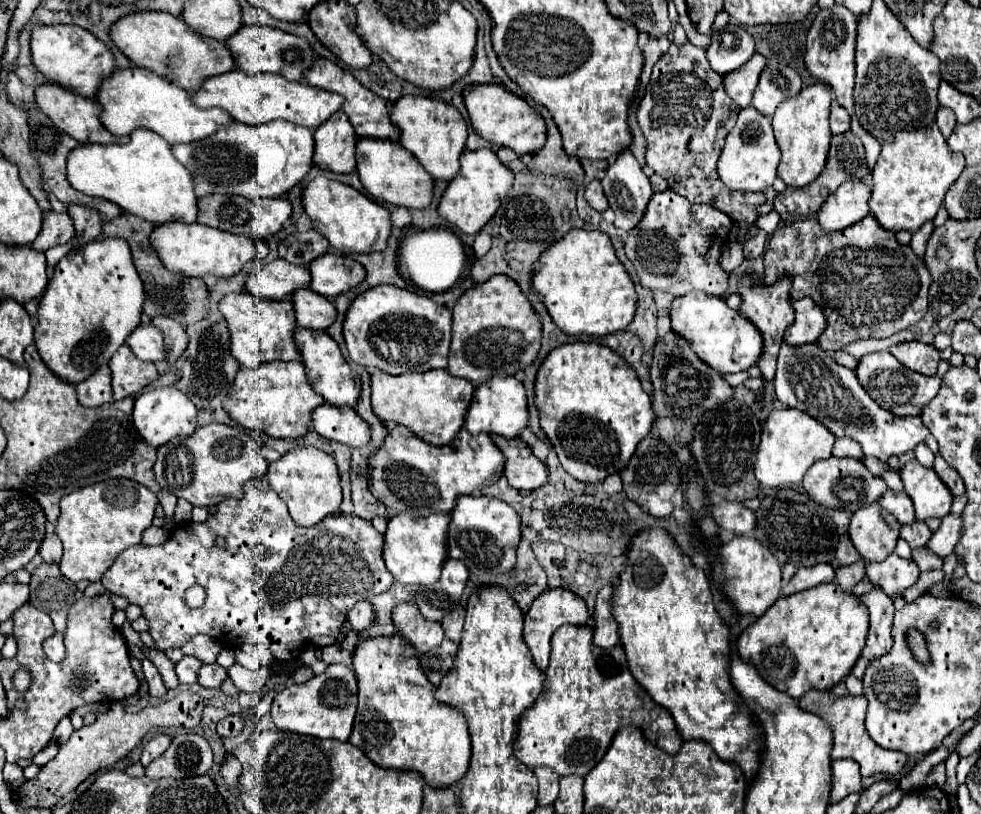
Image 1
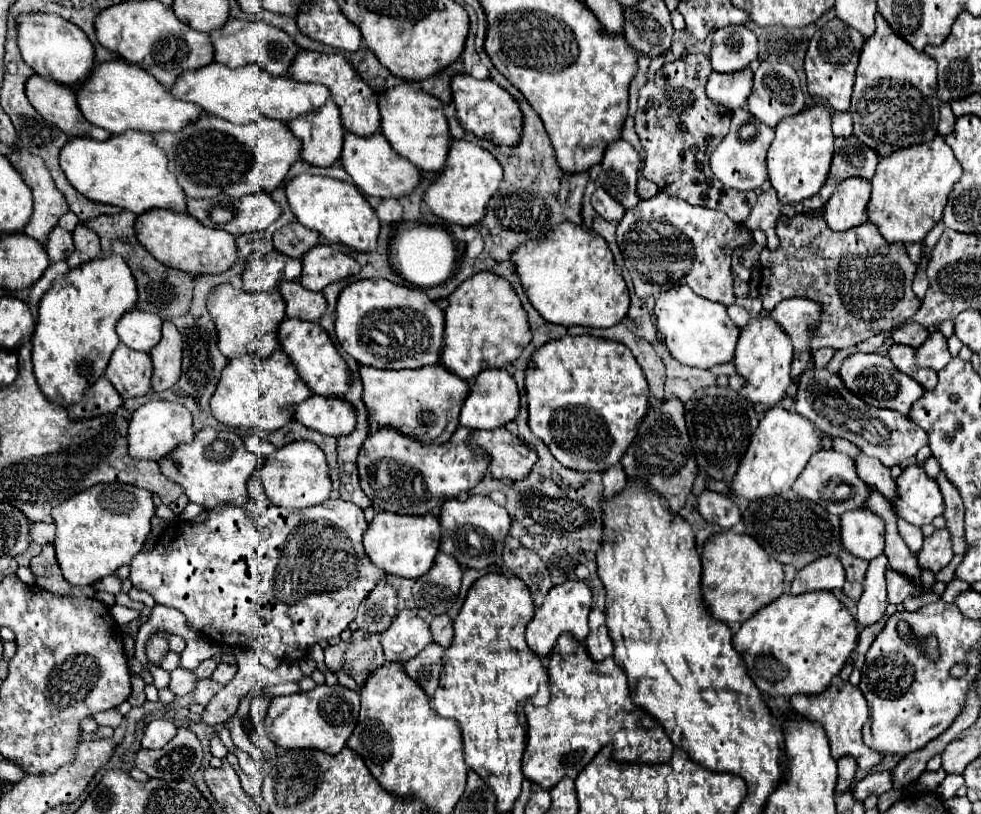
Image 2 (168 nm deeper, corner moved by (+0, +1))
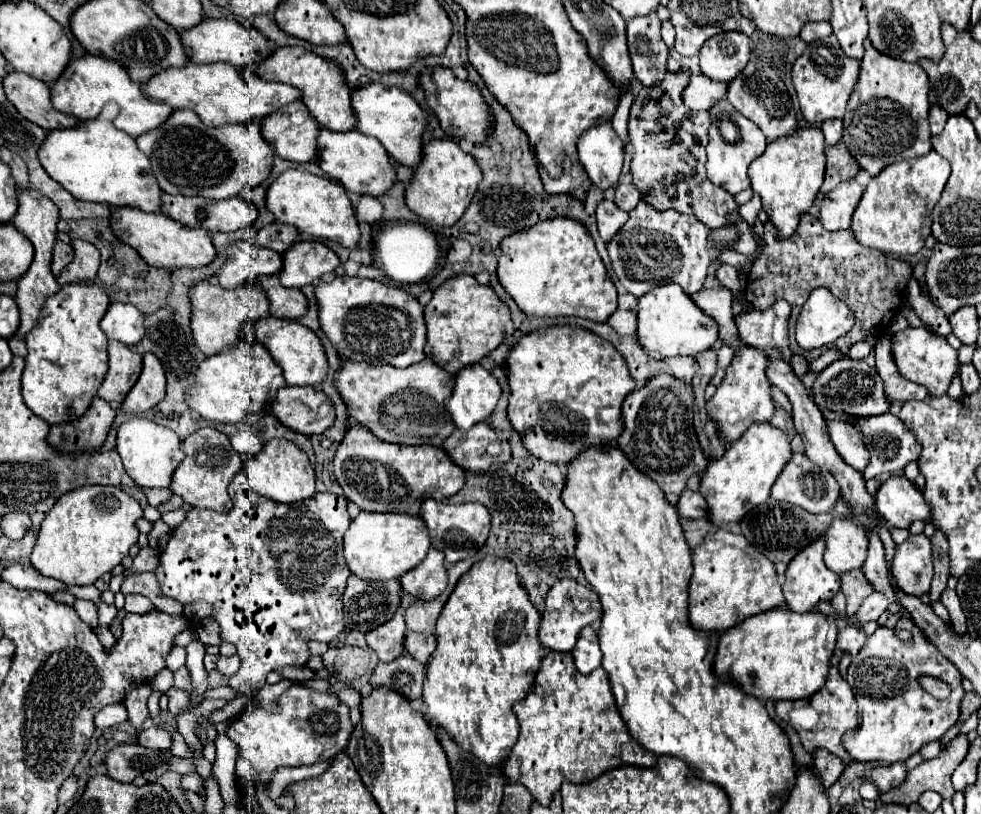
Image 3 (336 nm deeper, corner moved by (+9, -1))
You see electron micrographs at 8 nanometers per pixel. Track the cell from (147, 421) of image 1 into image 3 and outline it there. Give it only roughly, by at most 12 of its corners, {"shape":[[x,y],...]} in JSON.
{"shape":[[148,417],[118,429],[116,449],[140,487],[168,487],[180,437]]}

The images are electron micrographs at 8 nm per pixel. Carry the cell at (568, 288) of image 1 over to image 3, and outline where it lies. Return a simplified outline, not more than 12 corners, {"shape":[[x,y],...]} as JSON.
{"shape":[[586,227],[506,237],[498,279],[532,317],[606,323],[618,293]]}

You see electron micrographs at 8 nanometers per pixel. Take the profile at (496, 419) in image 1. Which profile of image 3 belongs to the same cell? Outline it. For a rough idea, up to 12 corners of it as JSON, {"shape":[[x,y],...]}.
{"shape":[[476,363],[456,375],[446,405],[458,429],[492,415],[498,379]]}

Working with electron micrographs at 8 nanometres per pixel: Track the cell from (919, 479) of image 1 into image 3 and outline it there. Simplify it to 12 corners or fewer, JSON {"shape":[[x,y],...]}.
{"shape":[[892,475],[876,493],[876,509],[890,527],[930,519],[922,491]]}

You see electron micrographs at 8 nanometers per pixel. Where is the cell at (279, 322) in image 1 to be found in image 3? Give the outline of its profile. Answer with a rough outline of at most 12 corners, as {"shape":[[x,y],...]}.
{"shape":[[190,287],[192,335],[210,357],[268,317],[262,287]]}

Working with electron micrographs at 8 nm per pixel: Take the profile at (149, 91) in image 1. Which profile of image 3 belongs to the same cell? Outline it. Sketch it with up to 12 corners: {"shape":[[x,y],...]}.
{"shape":[[84,55],[52,87],[54,109],[84,121],[114,101],[138,137],[174,111],[146,99],[124,67]]}

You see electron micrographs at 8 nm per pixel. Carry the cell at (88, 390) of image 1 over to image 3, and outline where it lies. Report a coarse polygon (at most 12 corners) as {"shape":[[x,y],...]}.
{"shape":[[94,397],[70,423],[52,425],[60,451],[100,449],[116,411]]}

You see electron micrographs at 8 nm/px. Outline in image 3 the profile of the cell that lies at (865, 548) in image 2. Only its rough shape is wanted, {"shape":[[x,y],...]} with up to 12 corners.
{"shape":[[850,519],[826,531],[824,561],[834,573],[860,569],[866,531]]}

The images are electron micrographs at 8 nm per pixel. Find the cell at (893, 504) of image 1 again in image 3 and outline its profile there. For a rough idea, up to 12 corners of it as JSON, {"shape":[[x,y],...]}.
{"shape":[[826,421],[830,441],[850,467],[864,471],[870,455],[858,429]]}

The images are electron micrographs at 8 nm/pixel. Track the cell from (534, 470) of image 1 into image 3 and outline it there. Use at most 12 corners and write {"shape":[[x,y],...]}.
{"shape":[[488,423],[456,429],[442,445],[470,473],[508,463],[512,451]]}

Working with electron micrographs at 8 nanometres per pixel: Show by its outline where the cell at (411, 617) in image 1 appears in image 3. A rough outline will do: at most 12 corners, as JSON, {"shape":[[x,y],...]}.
{"shape":[[404,615],[366,633],[380,661],[398,659],[406,641]]}

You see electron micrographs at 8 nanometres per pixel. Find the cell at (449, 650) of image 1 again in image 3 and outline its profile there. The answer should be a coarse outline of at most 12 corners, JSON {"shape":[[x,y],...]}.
{"shape":[[410,655],[378,663],[370,685],[420,699],[426,667]]}

